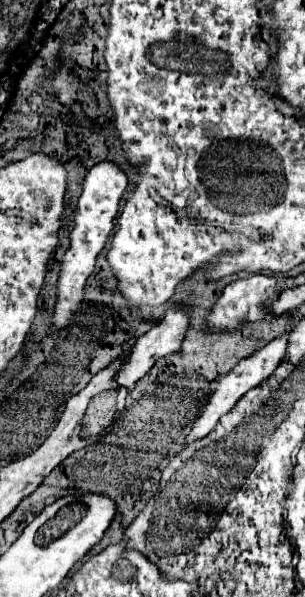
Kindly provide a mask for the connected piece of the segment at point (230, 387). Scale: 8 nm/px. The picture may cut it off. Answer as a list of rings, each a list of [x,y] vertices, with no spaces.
[[[282,334],[282,336],[278,336],[278,338],[274,338],[272,342],[268,342],[264,348],[260,348],[260,350],[256,350],[250,358],[244,358],[244,360],[240,360],[220,382],[218,382],[218,386],[216,386],[216,390],[214,390],[214,394],[210,396],[210,400],[208,400],[208,404],[206,404],[206,408],[204,408],[204,412],[202,412],[202,416],[196,420],[196,424],[194,424],[194,428],[192,428],[192,432],[188,434],[188,438],[186,438],[186,444],[188,442],[192,442],[192,440],[196,440],[196,438],[202,438],[202,436],[206,436],[212,428],[214,428],[214,424],[220,420],[220,416],[222,414],[226,414],[228,410],[232,410],[234,408],[234,404],[248,392],[248,390],[252,390],[252,388],[256,388],[262,380],[266,380],[268,376],[272,376],[274,374],[274,370],[280,366],[280,362],[284,360],[284,354],[286,354],[286,348],[288,348],[288,334]]]

